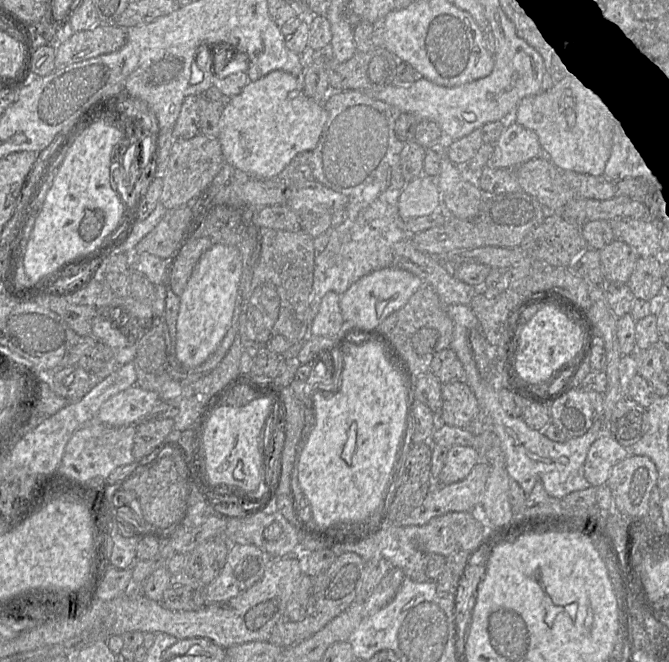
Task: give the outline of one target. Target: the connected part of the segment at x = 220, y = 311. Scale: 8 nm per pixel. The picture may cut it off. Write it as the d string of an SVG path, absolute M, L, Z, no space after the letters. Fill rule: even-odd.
M215 244L198 260L180 297L175 355L182 367L197 368L221 344L231 327L242 269L241 253L235 246Z

